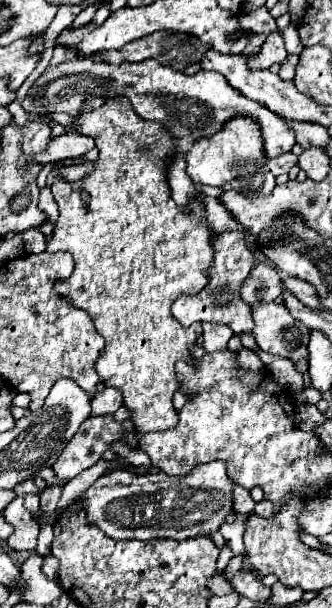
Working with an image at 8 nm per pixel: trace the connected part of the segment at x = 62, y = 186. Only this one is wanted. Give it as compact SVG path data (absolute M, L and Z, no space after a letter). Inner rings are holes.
M87 98L75 114L71 132L91 136L99 150L99 158L95 160L93 172L85 178L67 182L57 176L51 184L61 214L47 242L47 250L67 250L75 260L71 278L57 282L55 290L77 308L85 310L93 318L97 332L105 338L105 352L95 364L97 374L105 386L115 386L123 392L125 406L133 410L137 432L167 430L177 424L177 412L173 408L173 394L177 390L175 362L191 360L189 348L201 336L201 324L191 324L189 328L181 326L171 314L171 304L181 294L197 294L207 286L205 272L211 268L213 260L213 234L203 218L205 208L199 200L191 200L187 208L179 208L173 202L167 184L167 164L177 150L173 134L165 124L137 116L127 98ZM81 190L89 194L87 202L81 200Z

